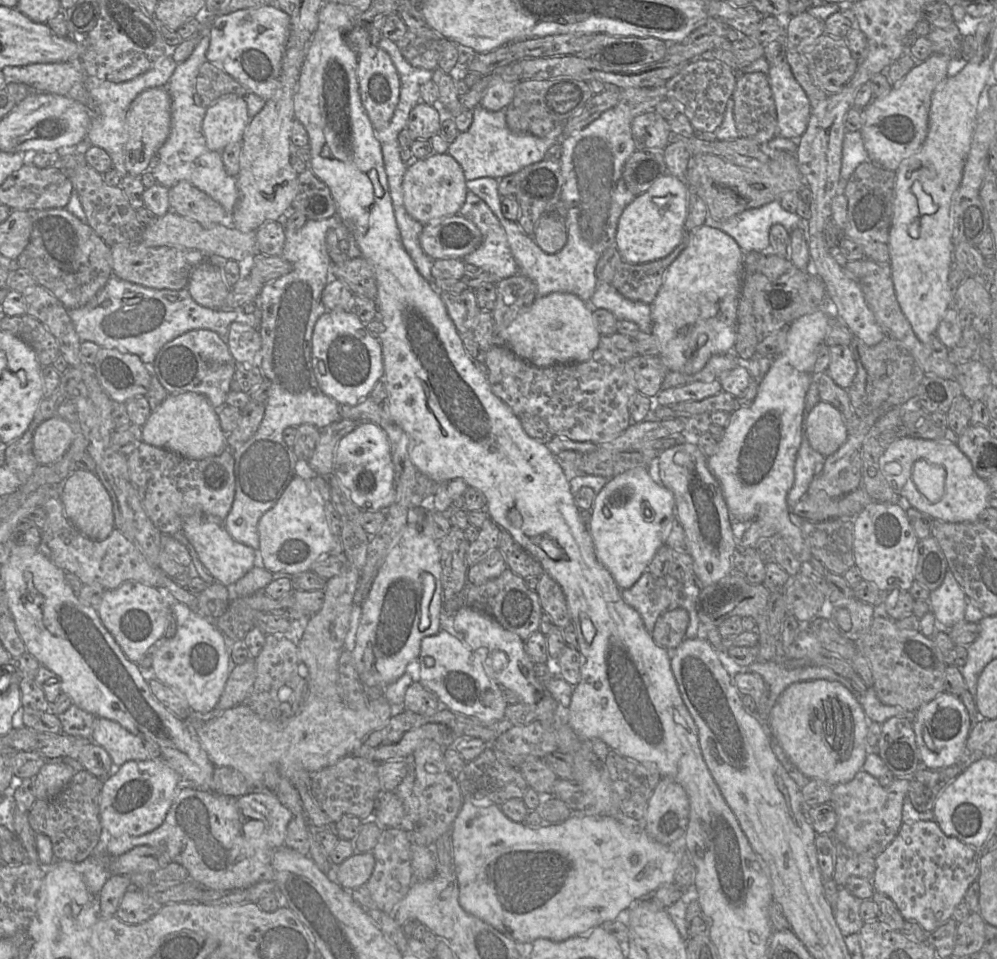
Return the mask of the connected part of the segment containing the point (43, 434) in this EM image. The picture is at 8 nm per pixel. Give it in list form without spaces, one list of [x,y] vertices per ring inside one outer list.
[[[52,417],[43,421],[34,431],[32,449],[39,465],[48,465],[62,458],[74,438],[70,424]]]

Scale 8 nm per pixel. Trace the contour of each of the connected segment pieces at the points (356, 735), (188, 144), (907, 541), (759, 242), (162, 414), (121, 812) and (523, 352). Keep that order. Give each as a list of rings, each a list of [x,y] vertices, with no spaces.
[[[347,563],[340,574],[327,580],[324,602],[321,609],[308,621],[304,633],[297,644],[299,658],[307,668],[307,690],[298,711],[285,721],[270,721],[259,717],[245,702],[226,709],[218,717],[208,722],[189,722],[190,729],[200,741],[214,766],[228,766],[241,772],[256,788],[263,788],[266,769],[277,764],[280,773],[292,779],[293,772],[306,770],[313,773],[332,765],[351,754],[373,730],[384,726],[394,714],[395,708],[382,695],[367,701],[363,709],[352,709],[344,704],[338,693],[338,661],[350,626],[353,596],[359,579],[359,571]]]
[[[203,19],[200,25],[200,37],[191,55],[178,63],[171,75],[166,89],[171,98],[170,133],[158,150],[160,162],[152,173],[157,183],[171,188],[180,181],[186,181],[208,194],[221,204],[228,215],[232,215],[238,199],[236,177],[227,174],[222,161],[222,154],[210,150],[202,131],[202,123],[207,107],[203,106],[196,93],[196,77],[200,66],[207,60],[206,53],[210,41],[210,19]]]
[[[872,502],[866,507],[864,507],[853,519],[853,556],[854,564],[860,570],[862,580],[874,582],[877,587],[883,592],[890,592],[894,589],[899,589],[903,591],[908,591],[912,584],[914,583],[914,562],[915,562],[915,547],[918,544],[918,538],[909,522],[909,519],[906,514],[905,504],[900,503],[880,503]]]
[[[780,200],[746,210],[725,221],[708,218],[705,224],[730,235],[744,253],[769,251],[770,229],[775,224],[781,224],[789,233],[797,228],[803,229],[808,241],[808,222],[796,213],[786,211]]]
[[[197,393],[168,395],[142,426],[141,440],[192,459],[217,455],[228,448],[227,434],[220,426],[218,410],[206,397]]]
[[[162,758],[128,761],[102,780],[100,821],[112,837],[140,836],[159,827],[183,781]]]
[[[553,292],[537,297],[532,305],[516,317],[499,335],[501,342],[518,357],[538,367],[585,362],[598,347],[601,337],[591,305],[575,294],[566,292]]]

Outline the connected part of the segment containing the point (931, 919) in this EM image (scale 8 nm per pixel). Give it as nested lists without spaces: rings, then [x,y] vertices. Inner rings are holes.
[[[935,820],[902,823],[895,838],[876,857],[873,887],[895,903],[905,921],[918,923],[930,934],[953,919],[955,907],[964,901],[968,887],[977,881],[981,855],[981,850],[944,834]]]

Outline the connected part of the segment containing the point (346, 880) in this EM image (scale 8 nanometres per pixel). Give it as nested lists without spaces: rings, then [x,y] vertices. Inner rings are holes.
[[[355,851],[340,864],[333,865],[333,879],[346,890],[364,885],[373,871],[374,863],[371,851]]]

